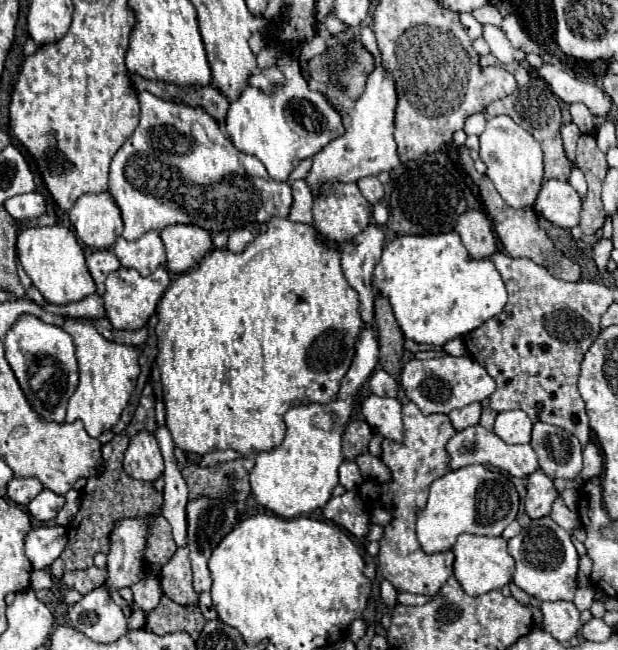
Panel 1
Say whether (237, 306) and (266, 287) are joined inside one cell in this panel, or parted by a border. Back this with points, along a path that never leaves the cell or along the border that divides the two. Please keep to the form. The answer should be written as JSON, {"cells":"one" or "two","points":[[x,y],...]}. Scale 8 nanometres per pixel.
{"cells":"one","points":[[251,293]]}

